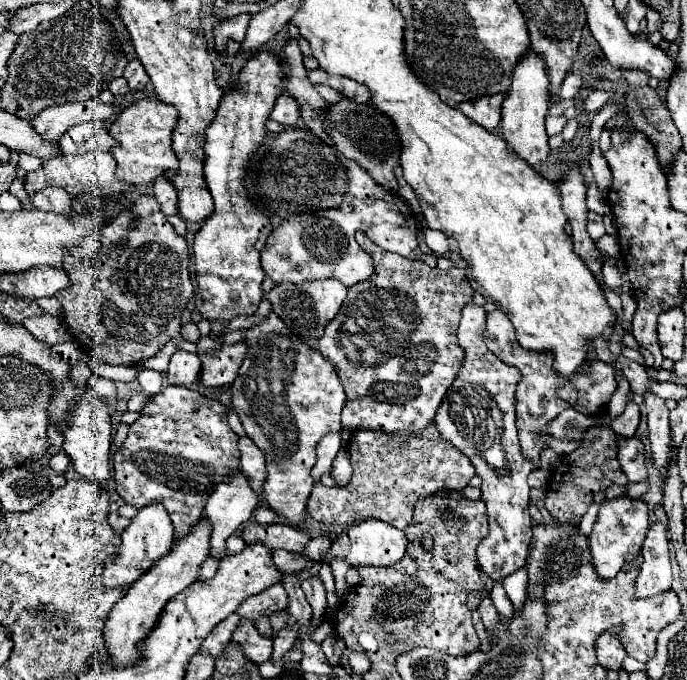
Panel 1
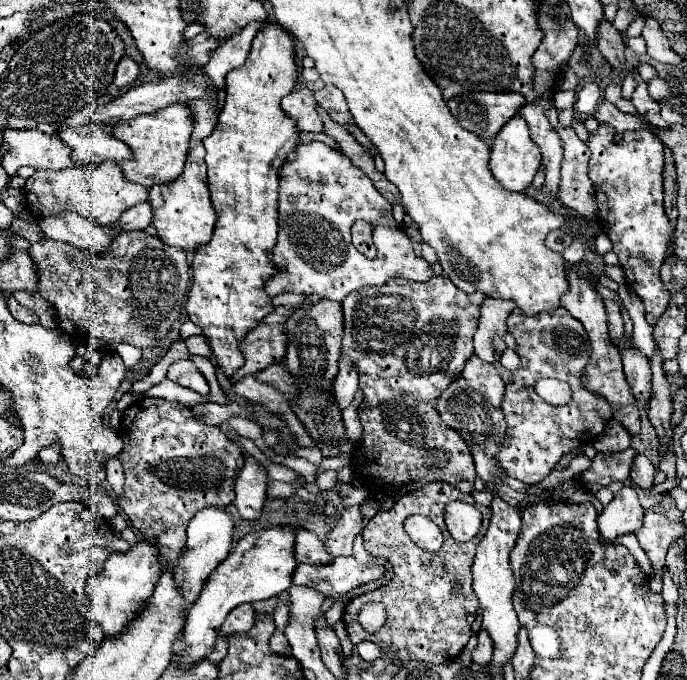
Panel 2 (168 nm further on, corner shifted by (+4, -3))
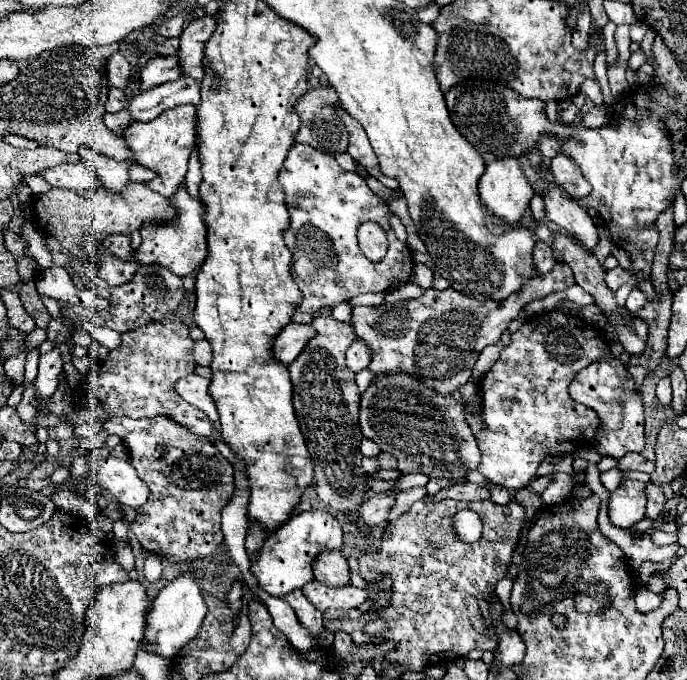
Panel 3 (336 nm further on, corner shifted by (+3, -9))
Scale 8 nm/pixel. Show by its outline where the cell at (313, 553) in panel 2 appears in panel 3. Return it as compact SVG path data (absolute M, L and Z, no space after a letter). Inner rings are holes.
M340 552L320 554L314 562L314 576L318 582L332 586L332 588L342 588L350 584L348 562Z

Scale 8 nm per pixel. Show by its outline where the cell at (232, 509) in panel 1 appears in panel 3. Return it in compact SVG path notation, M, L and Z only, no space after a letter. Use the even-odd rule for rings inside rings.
M192 572L180 574L166 588L162 588L156 600L152 602L152 608L146 616L146 630L144 630L146 634L140 642L140 648L170 660L200 630L204 616L206 616L206 602L204 602L198 578Z

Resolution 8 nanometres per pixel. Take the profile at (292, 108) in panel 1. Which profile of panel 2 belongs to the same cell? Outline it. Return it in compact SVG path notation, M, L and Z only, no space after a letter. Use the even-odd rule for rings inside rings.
M299 88L281 100L283 112L297 122L299 132L323 132L319 114L315 112L315 98L309 88Z

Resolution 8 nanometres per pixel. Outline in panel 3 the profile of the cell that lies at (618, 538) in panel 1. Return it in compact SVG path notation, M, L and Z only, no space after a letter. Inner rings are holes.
M622 480L620 486L610 494L608 516L610 522L618 528L630 528L640 522L646 514L646 494L644 482Z

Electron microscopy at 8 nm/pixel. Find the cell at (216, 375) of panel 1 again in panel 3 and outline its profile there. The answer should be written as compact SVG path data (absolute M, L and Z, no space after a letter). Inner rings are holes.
M288 324L274 340L274 346L272 346L272 352L274 352L274 358L278 358L278 362L290 366L300 350L304 350L304 346L310 342L312 334L316 334L312 330L312 324Z

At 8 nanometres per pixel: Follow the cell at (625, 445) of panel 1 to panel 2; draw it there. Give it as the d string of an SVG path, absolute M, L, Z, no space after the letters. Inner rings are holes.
M643 454L635 456L635 464L631 466L631 474L629 474L631 482L639 488L651 488L653 486L653 478L655 478L655 466L651 464L651 460Z

